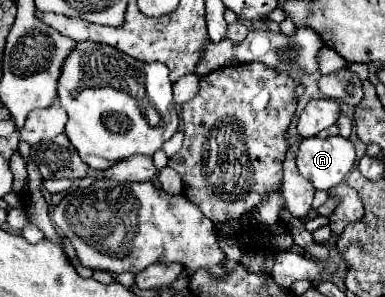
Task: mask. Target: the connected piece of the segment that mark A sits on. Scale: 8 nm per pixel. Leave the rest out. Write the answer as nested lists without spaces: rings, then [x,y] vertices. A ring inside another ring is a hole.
[[[340,135],[328,139],[304,139],[296,155],[298,173],[320,191],[328,191],[342,183],[354,167],[354,161],[354,145]]]

